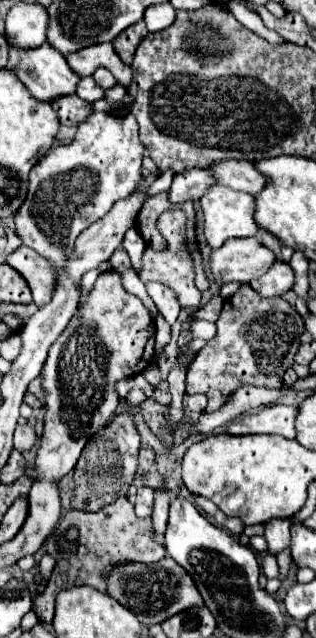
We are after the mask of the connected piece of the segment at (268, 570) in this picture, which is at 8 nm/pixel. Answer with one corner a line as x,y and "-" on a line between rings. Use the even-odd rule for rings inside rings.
268,553
262,561
262,571
268,579
274,579
278,577
278,563
276,563
276,555
274,553

